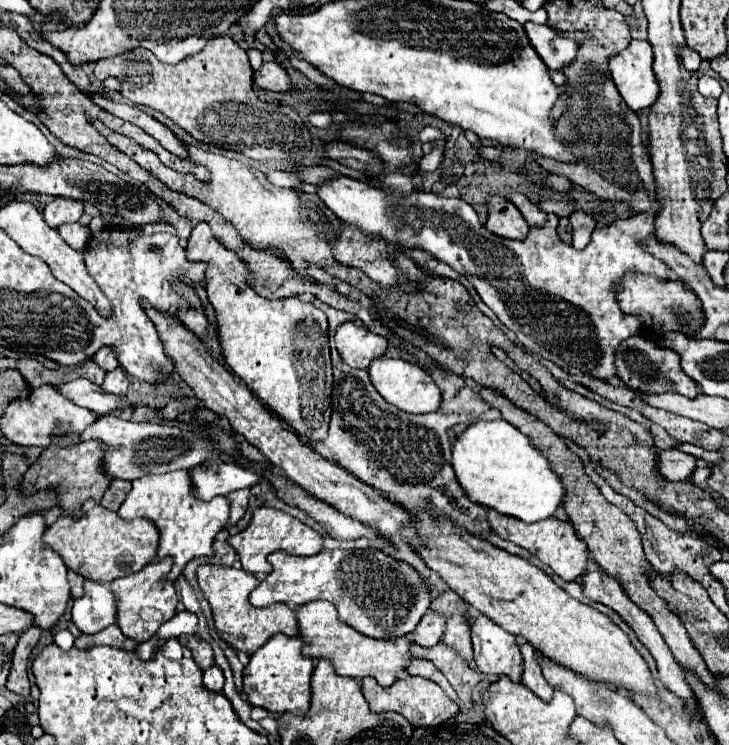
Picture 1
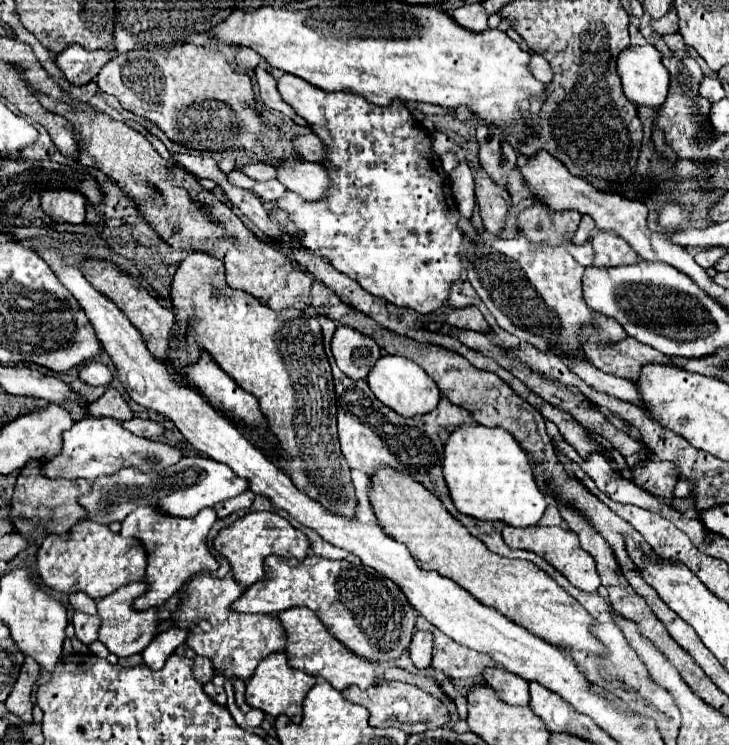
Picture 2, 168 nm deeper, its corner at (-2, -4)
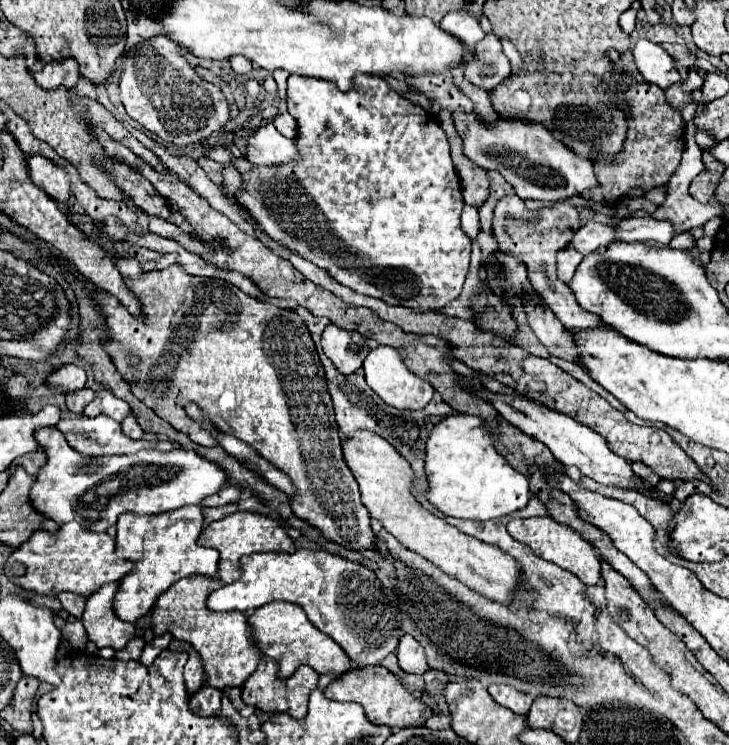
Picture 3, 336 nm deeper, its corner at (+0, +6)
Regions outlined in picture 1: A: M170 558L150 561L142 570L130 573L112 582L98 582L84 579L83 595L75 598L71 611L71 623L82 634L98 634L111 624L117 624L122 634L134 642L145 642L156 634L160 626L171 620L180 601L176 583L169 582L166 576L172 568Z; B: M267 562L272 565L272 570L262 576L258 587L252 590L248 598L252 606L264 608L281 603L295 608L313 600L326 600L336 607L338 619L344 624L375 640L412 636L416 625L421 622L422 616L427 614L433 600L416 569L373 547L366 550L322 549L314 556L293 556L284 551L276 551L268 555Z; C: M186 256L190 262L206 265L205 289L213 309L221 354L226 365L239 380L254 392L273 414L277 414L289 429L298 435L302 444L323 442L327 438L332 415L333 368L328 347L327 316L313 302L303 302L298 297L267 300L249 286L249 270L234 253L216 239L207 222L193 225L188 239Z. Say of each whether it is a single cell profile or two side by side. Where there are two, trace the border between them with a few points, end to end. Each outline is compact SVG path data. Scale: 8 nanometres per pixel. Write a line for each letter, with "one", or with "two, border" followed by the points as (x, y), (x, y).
A: two, border (109, 583), (109, 588), (116, 599), (116, 622)
B: one
C: one

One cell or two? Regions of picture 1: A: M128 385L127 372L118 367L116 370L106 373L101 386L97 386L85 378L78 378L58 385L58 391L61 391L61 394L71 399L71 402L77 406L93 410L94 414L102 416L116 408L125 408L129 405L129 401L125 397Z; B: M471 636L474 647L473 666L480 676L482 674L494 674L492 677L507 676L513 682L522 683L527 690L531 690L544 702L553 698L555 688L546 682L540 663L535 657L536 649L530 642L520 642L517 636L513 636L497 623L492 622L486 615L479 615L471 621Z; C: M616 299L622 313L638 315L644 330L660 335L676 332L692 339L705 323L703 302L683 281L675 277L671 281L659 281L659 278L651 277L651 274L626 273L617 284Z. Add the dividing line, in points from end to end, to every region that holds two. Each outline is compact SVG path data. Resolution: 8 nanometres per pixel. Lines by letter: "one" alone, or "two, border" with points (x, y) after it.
A: two, border (101, 386), (108, 393), (124, 397)
B: two, border (520, 642), (518, 647), (522, 658), (521, 682)
C: one

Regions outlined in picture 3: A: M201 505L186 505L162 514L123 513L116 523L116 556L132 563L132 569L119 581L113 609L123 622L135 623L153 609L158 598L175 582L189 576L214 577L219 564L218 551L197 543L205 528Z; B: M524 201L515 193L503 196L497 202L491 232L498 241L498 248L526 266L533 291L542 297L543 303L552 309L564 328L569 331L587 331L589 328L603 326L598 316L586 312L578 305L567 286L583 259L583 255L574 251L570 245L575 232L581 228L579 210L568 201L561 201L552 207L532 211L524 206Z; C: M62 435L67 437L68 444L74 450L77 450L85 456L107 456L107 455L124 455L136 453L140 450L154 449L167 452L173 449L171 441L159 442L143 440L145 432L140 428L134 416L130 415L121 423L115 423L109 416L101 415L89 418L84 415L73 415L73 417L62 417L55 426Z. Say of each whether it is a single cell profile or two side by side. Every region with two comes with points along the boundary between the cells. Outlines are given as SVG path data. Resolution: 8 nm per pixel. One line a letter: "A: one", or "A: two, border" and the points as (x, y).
A: one
B: two, border (569, 245), (563, 247), (556, 255), (556, 275), (566, 285)
C: two, border (121, 423), (121, 430), (128, 437), (141, 439)

